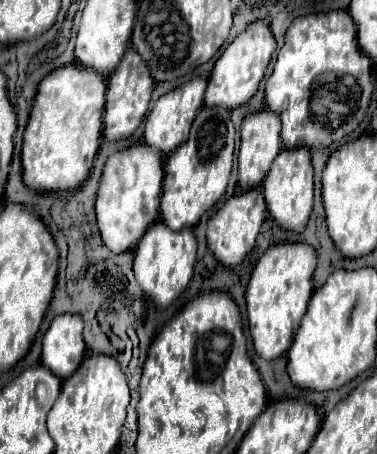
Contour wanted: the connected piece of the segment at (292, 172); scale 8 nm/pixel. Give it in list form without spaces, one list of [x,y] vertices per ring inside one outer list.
[[[297,146],[289,150],[281,150],[277,160],[273,160],[269,168],[269,176],[263,180],[263,196],[271,216],[277,220],[279,226],[285,230],[301,232],[309,220],[311,206],[313,206],[313,166],[307,146]]]

